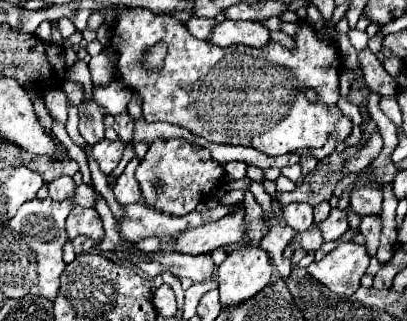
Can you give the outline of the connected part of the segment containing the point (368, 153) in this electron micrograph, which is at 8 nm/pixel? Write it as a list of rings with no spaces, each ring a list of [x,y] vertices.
[[[375,131],[371,135],[369,143],[361,151],[357,151],[349,161],[345,161],[345,173],[343,173],[343,177],[349,175],[349,173],[359,175],[367,165],[371,165],[371,161],[381,153],[381,149],[383,149],[383,139],[381,139],[379,131]]]

